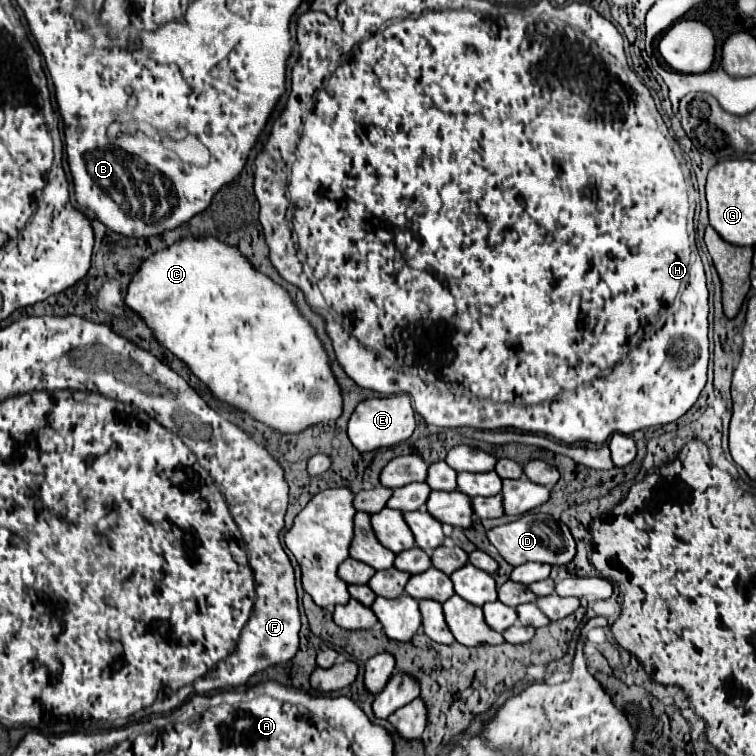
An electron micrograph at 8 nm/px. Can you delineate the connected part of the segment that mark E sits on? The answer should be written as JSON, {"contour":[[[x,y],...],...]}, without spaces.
{"contour":[[[400,394],[400,396],[386,396],[386,398],[368,398],[360,402],[348,422],[348,436],[360,452],[370,452],[376,448],[390,448],[398,442],[408,440],[414,428],[416,428],[416,420],[414,420],[410,398],[406,394]]]}

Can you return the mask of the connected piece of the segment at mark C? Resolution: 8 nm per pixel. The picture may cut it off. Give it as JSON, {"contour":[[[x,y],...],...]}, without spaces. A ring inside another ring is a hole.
{"contour":[[[188,236],[188,238],[180,238],[178,242],[174,242],[172,246],[166,246],[158,252],[154,252],[150,258],[146,258],[138,270],[132,274],[132,280],[130,280],[130,286],[128,286],[128,292],[126,292],[126,304],[130,310],[134,310],[142,322],[146,322],[146,326],[150,328],[152,336],[156,338],[156,342],[166,348],[168,352],[172,352],[180,362],[184,362],[188,366],[188,370],[214,394],[214,398],[218,398],[220,402],[252,416],[254,420],[266,424],[268,428],[272,428],[274,432],[278,434],[298,434],[310,426],[316,426],[316,424],[322,424],[322,422],[330,422],[330,420],[338,420],[338,416],[342,414],[342,392],[340,392],[340,386],[338,386],[338,380],[330,368],[330,362],[328,362],[328,354],[320,342],[320,338],[316,336],[316,330],[312,328],[310,322],[306,322],[306,318],[300,314],[298,306],[294,304],[292,296],[288,294],[286,288],[282,288],[280,284],[276,284],[272,278],[268,278],[266,274],[258,272],[250,260],[234,246],[214,238],[214,236],[202,236],[202,238],[196,238],[196,236]]]}

